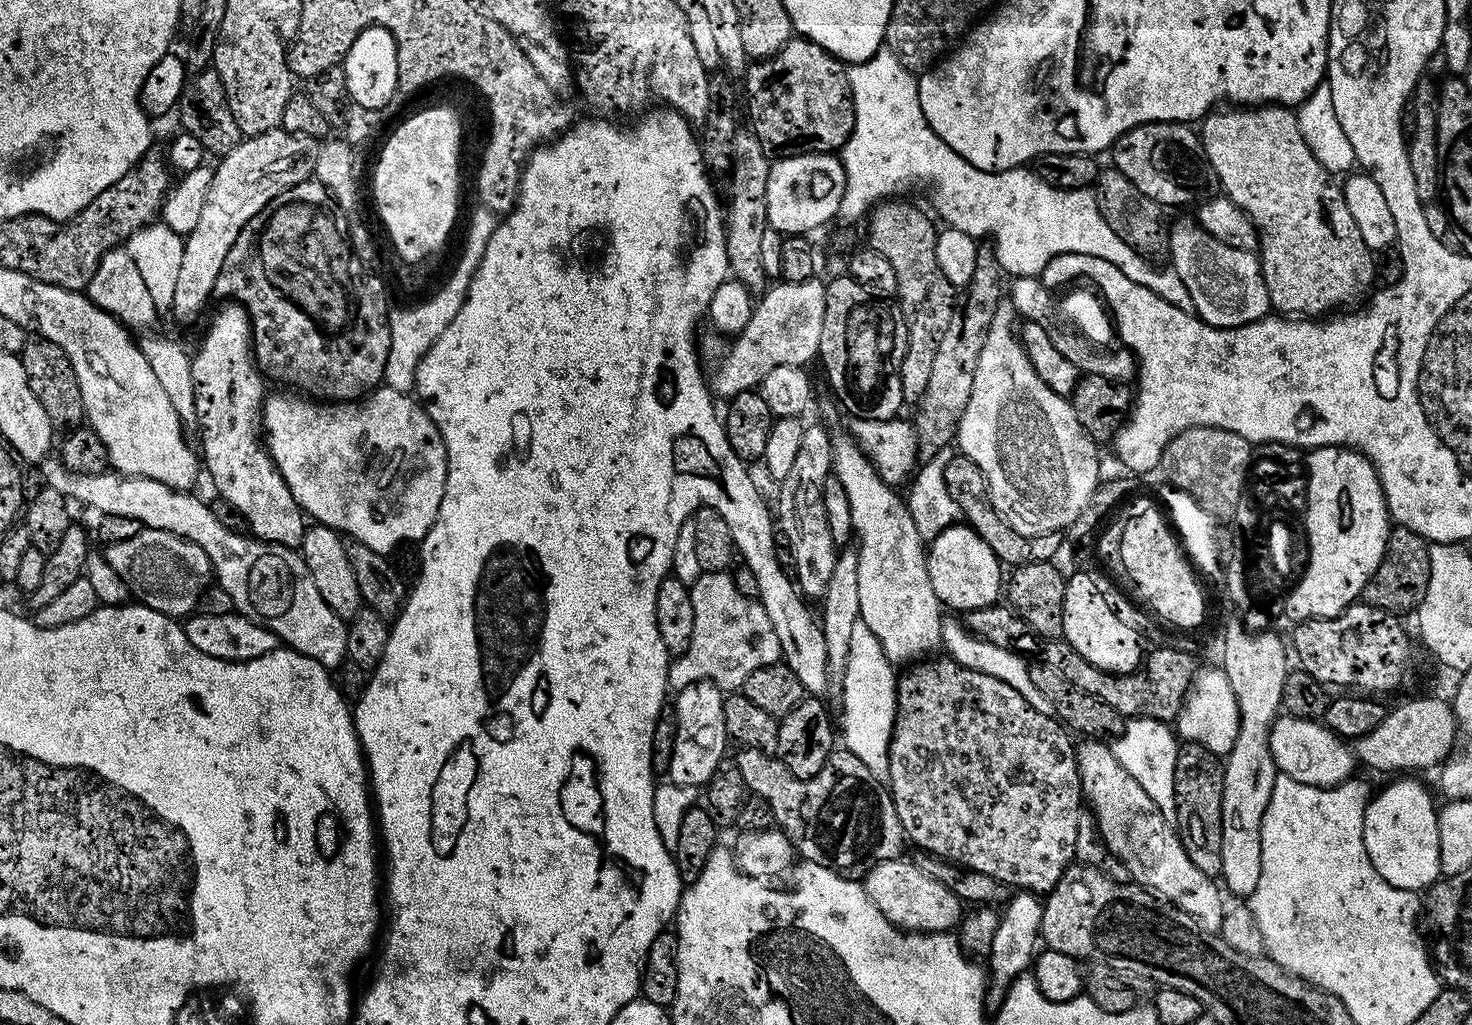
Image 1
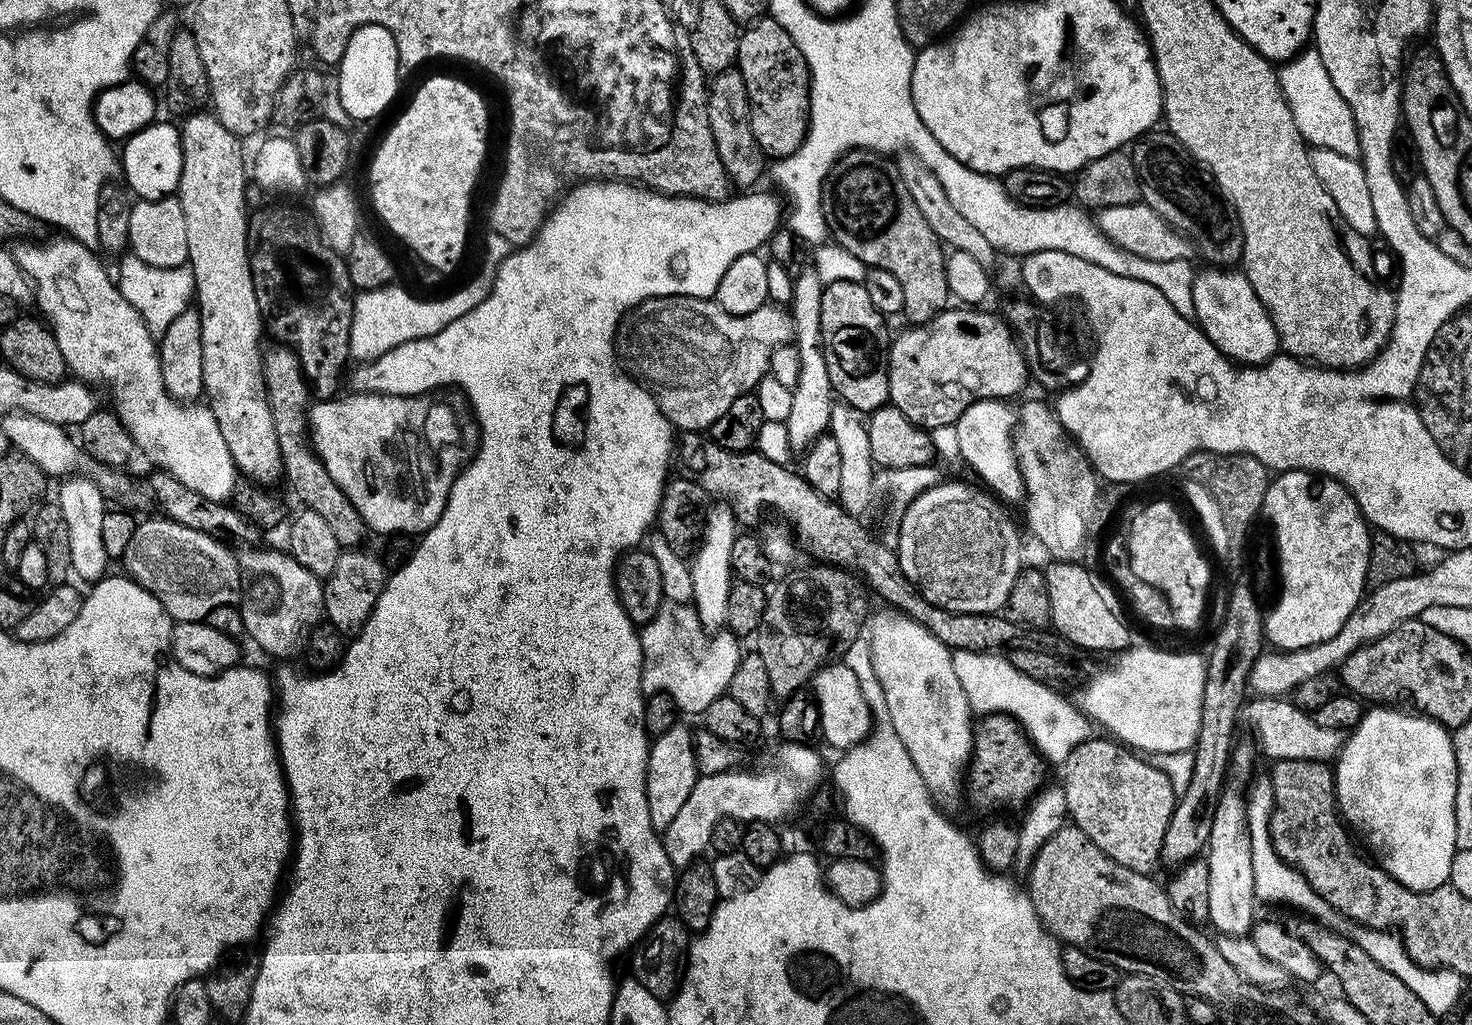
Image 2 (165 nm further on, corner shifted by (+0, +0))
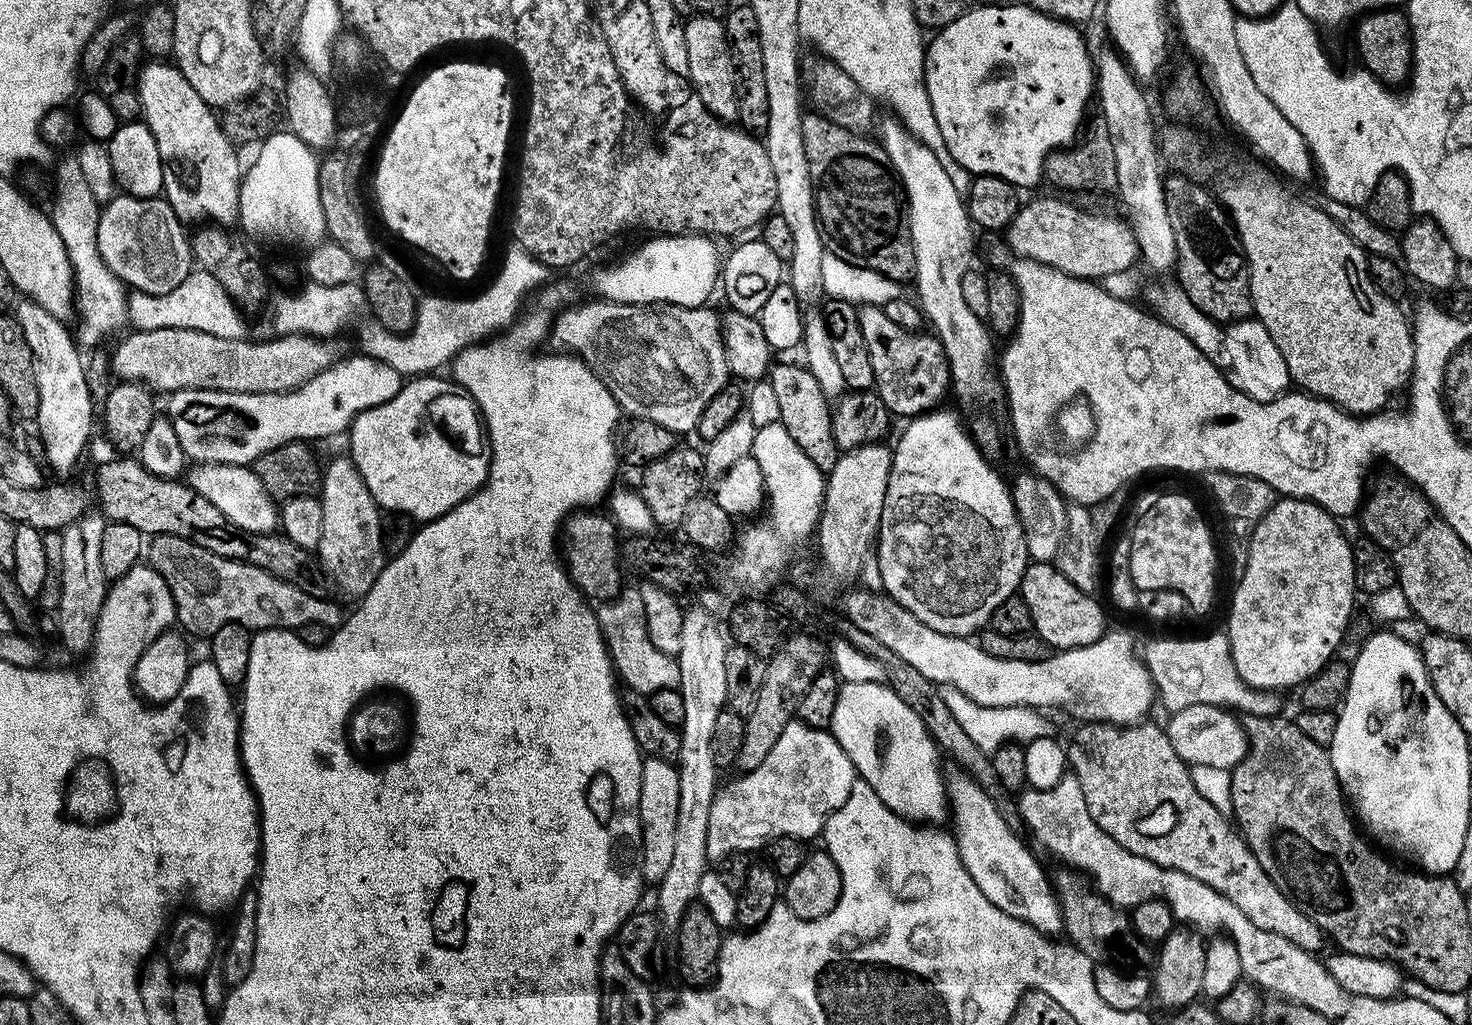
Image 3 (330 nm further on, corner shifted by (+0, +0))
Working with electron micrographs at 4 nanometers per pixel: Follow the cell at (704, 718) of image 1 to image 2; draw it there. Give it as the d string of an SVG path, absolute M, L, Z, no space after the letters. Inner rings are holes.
M676 723L666 734L655 737L648 749L648 777L646 794L650 806L650 822L657 830L664 830L677 817L678 810L694 790L698 773L696 770L696 745L693 729L683 728L683 723Z

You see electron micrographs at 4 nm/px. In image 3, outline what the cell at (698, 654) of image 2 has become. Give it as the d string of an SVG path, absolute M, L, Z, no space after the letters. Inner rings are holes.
M625 587L617 597L608 603L601 603L596 613L604 640L608 643L608 653L612 655L612 667L619 679L628 683L627 687L633 692L651 694L663 688L680 687L680 666L675 655L662 651L650 638L646 630L646 610L642 604L642 594L639 587Z

